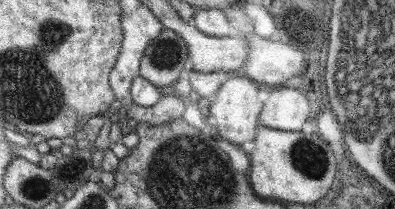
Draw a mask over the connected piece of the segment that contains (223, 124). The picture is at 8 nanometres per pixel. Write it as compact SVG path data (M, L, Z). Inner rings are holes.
M229 78L227 82L222 83L214 99L215 102L210 104L210 116L213 116L213 120L210 120L212 125L217 124L217 128L214 128L214 132L219 132L225 140L233 142L233 144L243 144L243 142L251 142L253 138L256 138L257 118L259 118L259 112L261 112L261 102L257 100L257 86L247 80L247 78Z

